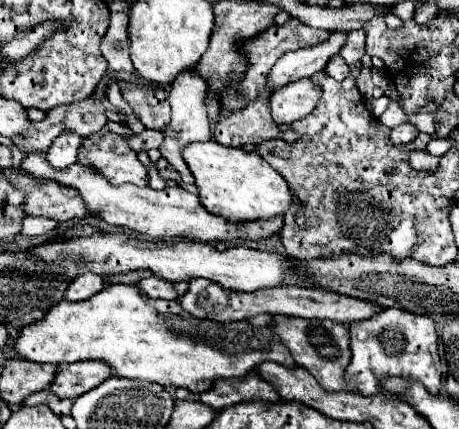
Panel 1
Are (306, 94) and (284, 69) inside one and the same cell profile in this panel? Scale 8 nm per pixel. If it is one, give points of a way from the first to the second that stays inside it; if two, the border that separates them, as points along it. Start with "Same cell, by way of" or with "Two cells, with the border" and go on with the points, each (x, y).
Two cells, with the border (272, 94), (275, 91), (281, 90), (283, 87), (285, 87), (285, 85), (289, 85), (289, 83), (297, 82), (299, 81), (299, 79), (310, 78)

